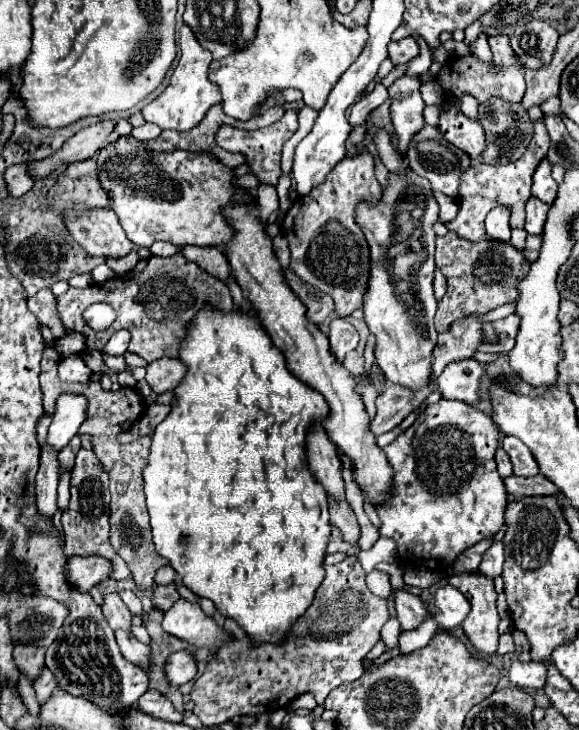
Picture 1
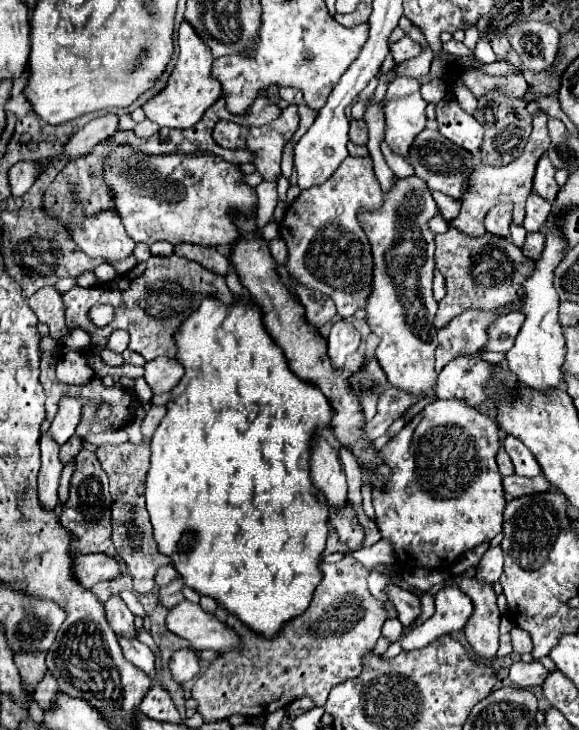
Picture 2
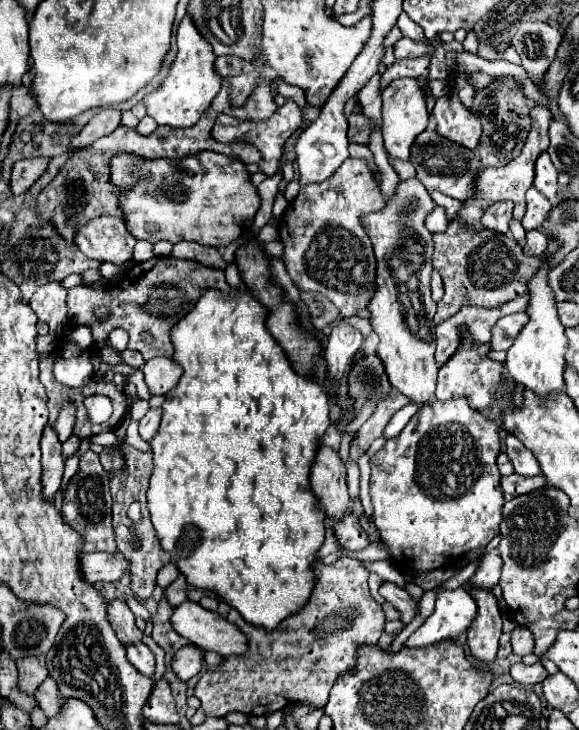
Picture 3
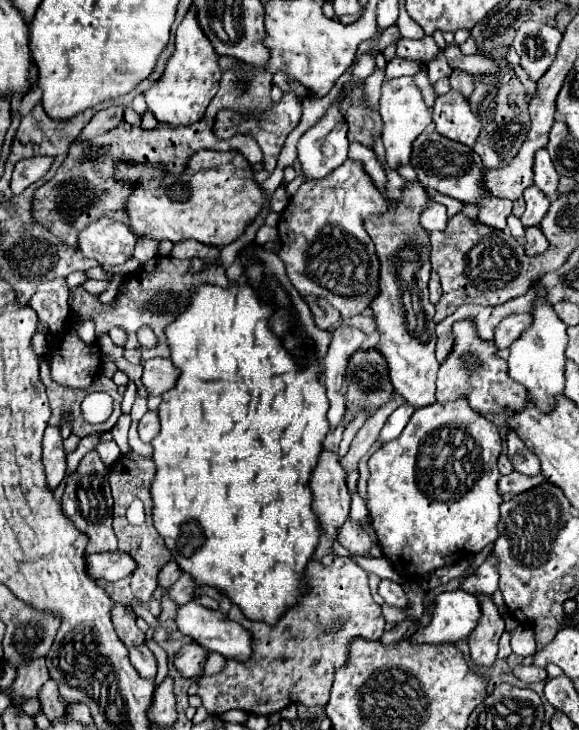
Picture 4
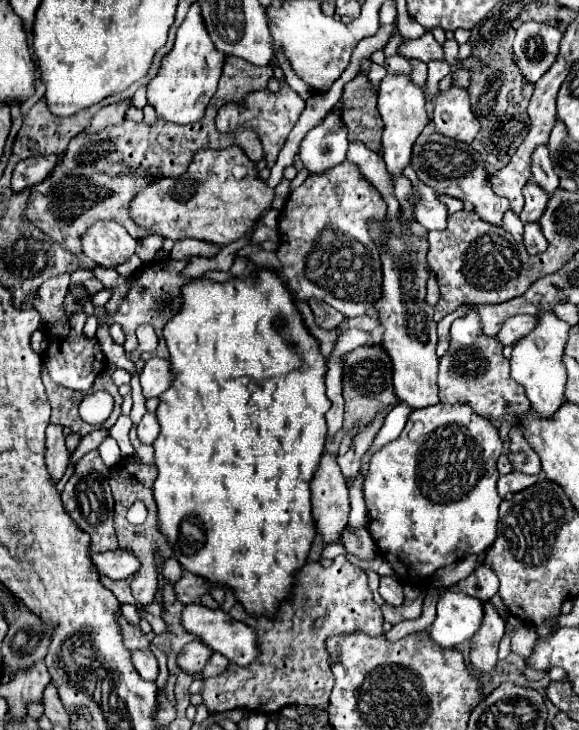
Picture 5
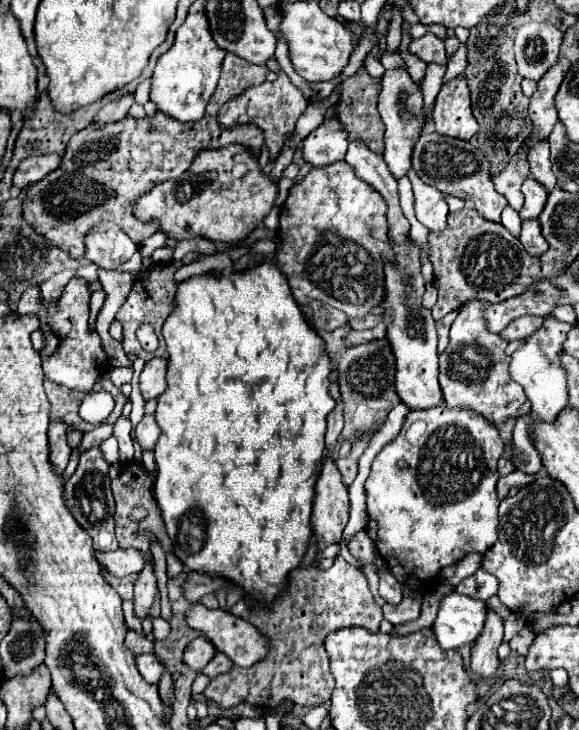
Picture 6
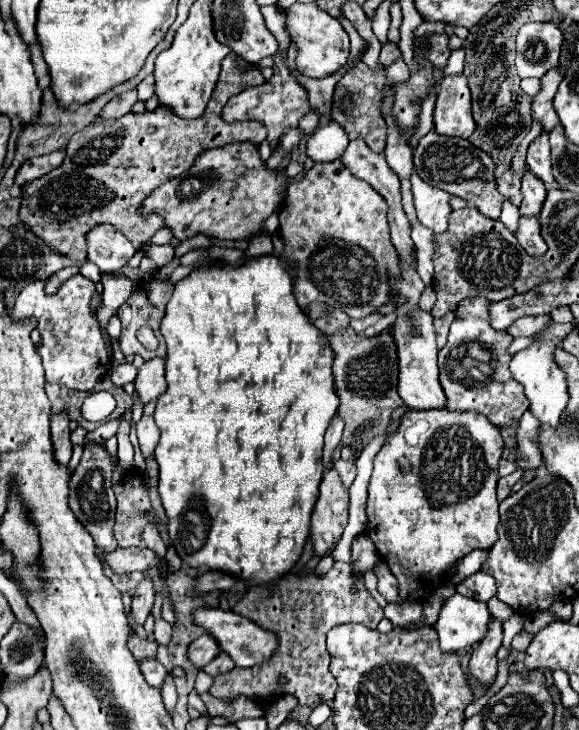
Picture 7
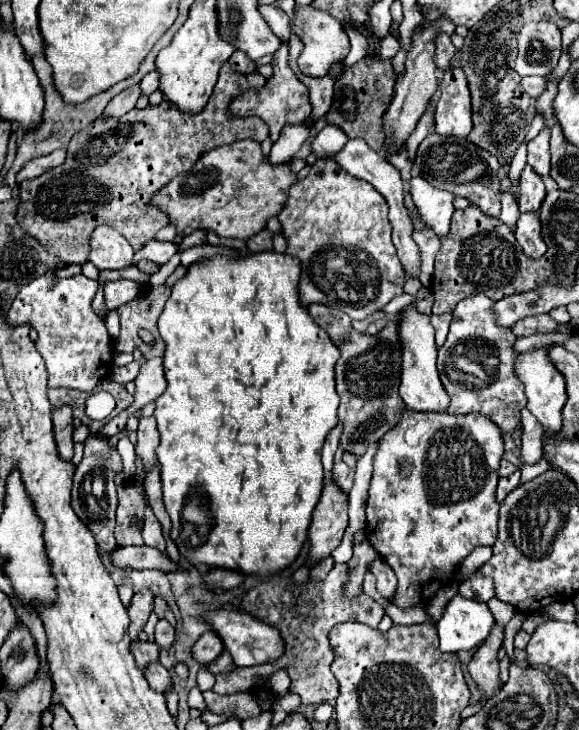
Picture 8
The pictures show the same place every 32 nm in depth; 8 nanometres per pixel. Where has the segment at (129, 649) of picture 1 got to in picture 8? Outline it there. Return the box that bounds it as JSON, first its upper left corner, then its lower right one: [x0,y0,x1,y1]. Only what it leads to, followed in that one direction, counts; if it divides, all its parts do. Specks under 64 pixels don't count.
[144,662,174,694]

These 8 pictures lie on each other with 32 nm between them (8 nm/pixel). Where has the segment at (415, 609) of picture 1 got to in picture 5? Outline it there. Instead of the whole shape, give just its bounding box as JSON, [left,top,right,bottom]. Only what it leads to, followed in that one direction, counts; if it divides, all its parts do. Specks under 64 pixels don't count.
[380,576,404,606]

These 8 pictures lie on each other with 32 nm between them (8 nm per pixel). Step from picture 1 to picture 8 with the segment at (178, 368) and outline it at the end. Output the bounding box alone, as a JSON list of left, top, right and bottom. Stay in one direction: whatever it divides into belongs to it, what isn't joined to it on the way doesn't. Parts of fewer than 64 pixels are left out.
[118,358,166,426]

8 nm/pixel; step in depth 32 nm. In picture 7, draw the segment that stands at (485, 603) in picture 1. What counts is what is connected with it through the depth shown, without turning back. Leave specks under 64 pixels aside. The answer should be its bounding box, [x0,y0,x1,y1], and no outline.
[468,620,502,690]

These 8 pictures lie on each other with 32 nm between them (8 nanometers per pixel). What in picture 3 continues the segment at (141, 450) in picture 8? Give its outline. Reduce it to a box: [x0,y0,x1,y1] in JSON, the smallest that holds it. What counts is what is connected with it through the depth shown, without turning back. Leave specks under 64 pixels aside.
[140,408,160,442]

